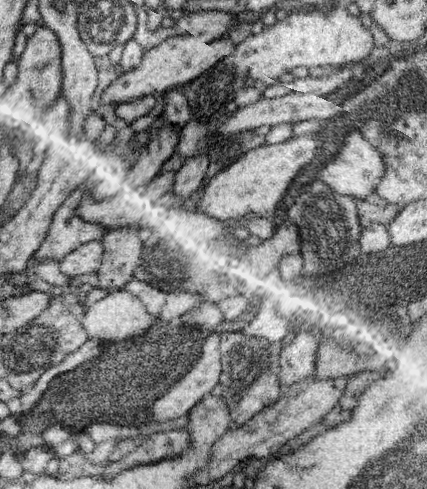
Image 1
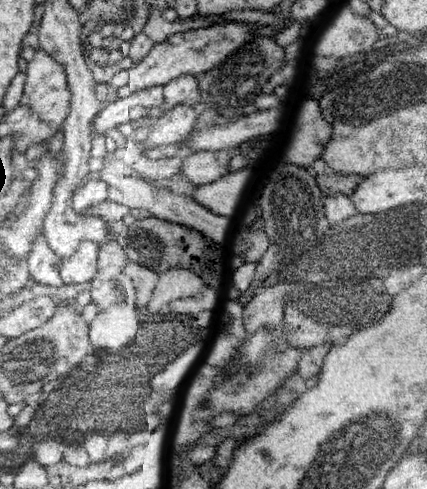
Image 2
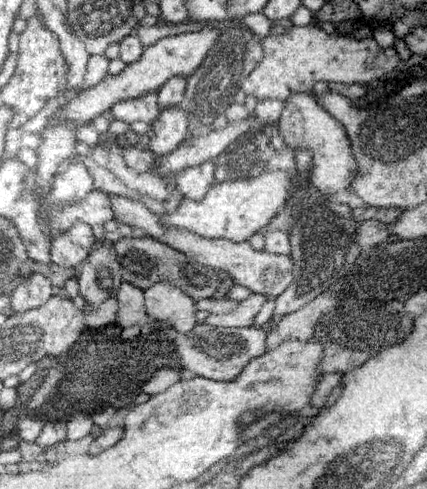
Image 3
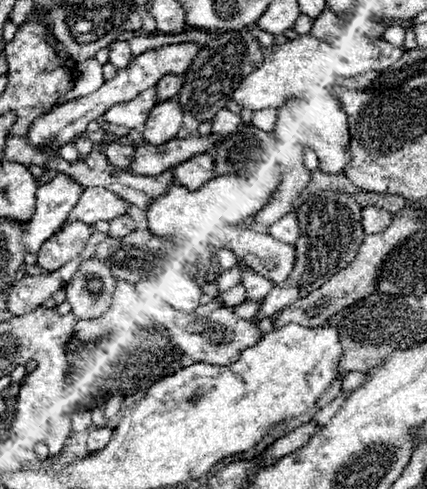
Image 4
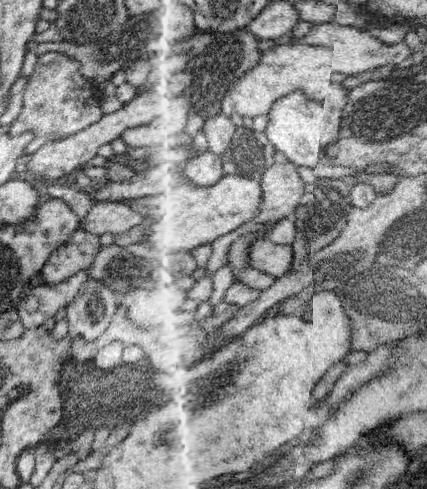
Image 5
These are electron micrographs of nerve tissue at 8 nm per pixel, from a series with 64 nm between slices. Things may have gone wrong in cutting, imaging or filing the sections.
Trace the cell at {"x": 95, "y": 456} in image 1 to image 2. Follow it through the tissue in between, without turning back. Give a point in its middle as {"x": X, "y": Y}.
{"x": 118, "y": 443}

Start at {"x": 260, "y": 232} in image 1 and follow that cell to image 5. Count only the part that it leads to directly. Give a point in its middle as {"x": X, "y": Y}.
{"x": 284, "y": 233}

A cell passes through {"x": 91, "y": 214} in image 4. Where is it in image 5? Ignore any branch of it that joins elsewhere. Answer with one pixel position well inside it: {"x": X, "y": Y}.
{"x": 107, "y": 217}

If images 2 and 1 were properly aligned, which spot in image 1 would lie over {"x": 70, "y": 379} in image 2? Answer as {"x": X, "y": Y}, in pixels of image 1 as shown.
{"x": 66, "y": 368}

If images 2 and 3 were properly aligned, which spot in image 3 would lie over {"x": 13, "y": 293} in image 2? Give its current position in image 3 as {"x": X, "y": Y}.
{"x": 8, "y": 273}

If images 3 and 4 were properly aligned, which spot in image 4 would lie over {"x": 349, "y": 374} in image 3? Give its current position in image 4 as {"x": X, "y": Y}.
{"x": 357, "y": 370}

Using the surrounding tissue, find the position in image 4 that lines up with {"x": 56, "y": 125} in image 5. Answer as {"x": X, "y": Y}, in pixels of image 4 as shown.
{"x": 45, "y": 100}

